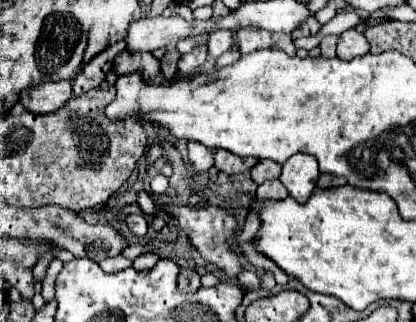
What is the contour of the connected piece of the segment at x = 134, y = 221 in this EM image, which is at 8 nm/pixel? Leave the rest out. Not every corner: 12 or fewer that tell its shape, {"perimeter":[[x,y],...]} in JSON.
{"perimeter":[[142,214],[126,218],[130,232],[138,238],[146,236],[148,226]]}

